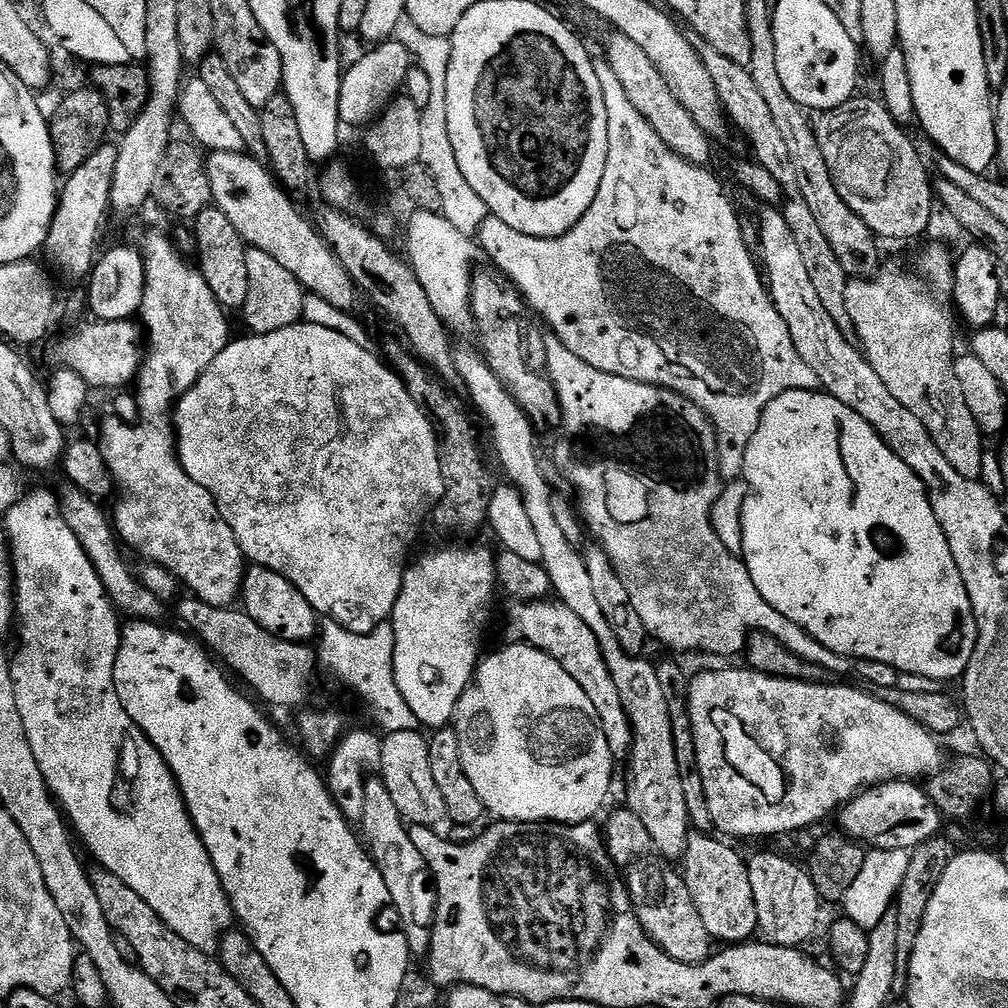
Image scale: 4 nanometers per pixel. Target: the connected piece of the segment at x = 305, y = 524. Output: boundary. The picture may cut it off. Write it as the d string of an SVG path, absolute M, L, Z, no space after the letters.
M303 322L261 336L244 334L241 340L229 342L226 350L210 362L202 378L198 378L191 390L174 405L174 435L180 465L190 478L194 478L194 482L198 482L198 486L212 495L222 518L230 530L234 530L234 538L238 538L238 546L245 557L253 565L284 575L305 596L317 614L338 621L351 632L372 632L391 617L404 585L404 569L410 563L408 551L419 538L424 520L426 524L444 493L436 429L428 421L426 413L416 405L414 398L410 398L399 376L374 353L346 338L346 334L338 334L338 330L326 330L326 326Z

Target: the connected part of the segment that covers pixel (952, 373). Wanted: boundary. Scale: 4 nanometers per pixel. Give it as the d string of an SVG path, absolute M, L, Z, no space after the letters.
M932 244L917 254L916 272L907 272L900 264L885 263L870 280L849 279L846 286L846 314L850 314L850 322L854 324L859 347L868 364L874 366L874 374L882 378L886 390L890 390L890 394L894 394L894 398L898 398L898 402L902 402L902 406L906 406L906 410L915 414L922 426L930 430L934 446L946 454L946 462L950 462L950 466L954 466L962 478L980 480L984 472L986 440L974 414L970 414L970 406L966 406L966 398L962 398L952 352L953 313L950 311L950 297L953 267L953 253L948 253L940 244Z

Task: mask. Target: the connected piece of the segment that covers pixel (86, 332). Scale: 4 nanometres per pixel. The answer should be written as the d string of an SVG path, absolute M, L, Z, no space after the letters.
M135 319L130 320L96 320L95 322L91 322L92 324L84 324L81 328L76 328L72 333L68 336L68 341L65 342L64 345L60 348L60 353L56 356L56 364L62 368L69 368L70 370L74 370L78 374L82 374L82 378L88 384L89 389L96 390L96 388L120 388L116 390L124 390L124 388L133 383L136 377L140 375L140 365L142 363L142 328L139 323Z

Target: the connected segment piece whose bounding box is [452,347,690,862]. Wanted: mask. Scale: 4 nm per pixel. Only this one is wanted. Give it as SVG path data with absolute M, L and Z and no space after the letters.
M457 347L453 351L454 366L458 366L458 374L464 379L463 391L468 392L474 407L480 411L482 419L488 423L488 432L492 435L492 448L496 458L508 475L507 483L520 491L524 499L526 514L534 531L538 533L542 545L542 558L546 574L550 574L552 592L555 599L565 604L598 638L598 646L606 658L606 666L610 670L610 678L614 678L614 686L618 686L622 706L628 715L628 723L632 726L632 750L627 757L628 763L628 800L626 807L642 818L642 826L650 830L650 838L654 838L654 846L660 855L669 862L681 859L688 845L690 835L690 817L686 810L685 795L682 792L682 774L678 770L675 754L674 730L671 726L670 710L667 706L662 685L658 680L657 665L651 664L644 656L631 656L622 650L614 630L610 630L610 622L606 622L602 610L596 601L590 570L586 570L583 551L570 546L570 541L564 537L561 528L550 511L550 494L553 485L548 485L544 477L544 468L540 465L540 456L536 453L536 436L534 425L529 416L518 406L518 402L504 388L503 382L496 377L494 370L485 362L479 351L471 352L468 348Z

